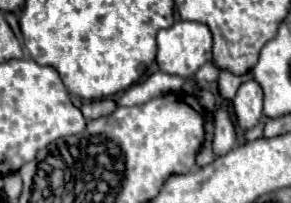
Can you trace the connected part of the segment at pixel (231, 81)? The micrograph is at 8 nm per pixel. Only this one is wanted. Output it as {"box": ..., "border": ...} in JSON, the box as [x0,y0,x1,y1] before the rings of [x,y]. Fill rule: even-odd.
{"box":[218,71,252,101],"border":[[[220,71],[220,77],[218,77],[218,93],[220,93],[220,97],[224,101],[230,101],[236,95],[240,83],[246,81],[246,79],[252,79],[252,75],[246,73],[246,75],[238,77],[238,75],[232,75],[228,71]]]}

